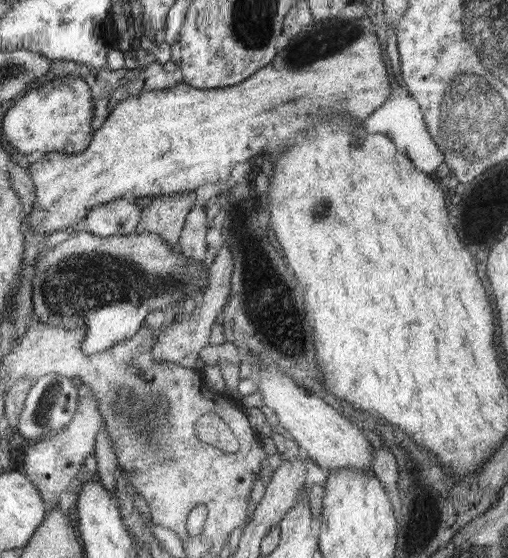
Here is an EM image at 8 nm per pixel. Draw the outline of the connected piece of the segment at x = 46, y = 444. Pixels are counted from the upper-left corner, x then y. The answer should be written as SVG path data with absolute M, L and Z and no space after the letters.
M80 384L79 404L70 423L58 433L49 435L46 439L38 440L27 449L22 465L24 473L40 490L40 495L49 503L47 507L56 508L59 505L60 495L71 489L71 484L77 478L77 473L82 469L84 460L92 451L98 438L98 430L104 427L104 418L99 412L98 400L95 393L86 385Z

